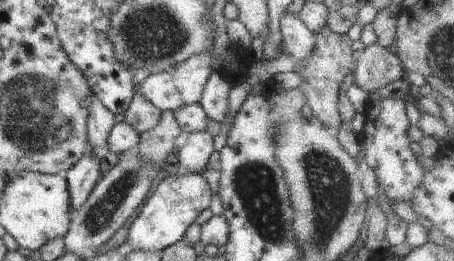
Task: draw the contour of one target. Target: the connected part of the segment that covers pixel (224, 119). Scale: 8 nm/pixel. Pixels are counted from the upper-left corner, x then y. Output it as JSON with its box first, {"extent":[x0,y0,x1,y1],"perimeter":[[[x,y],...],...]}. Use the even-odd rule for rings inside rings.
{"extent":[199,72,236,125],"perimeter":[[[213,72],[206,81],[203,96],[199,102],[206,116],[221,125],[230,122],[236,116],[231,114],[229,107],[228,96],[231,88],[230,81],[225,75]]]}

